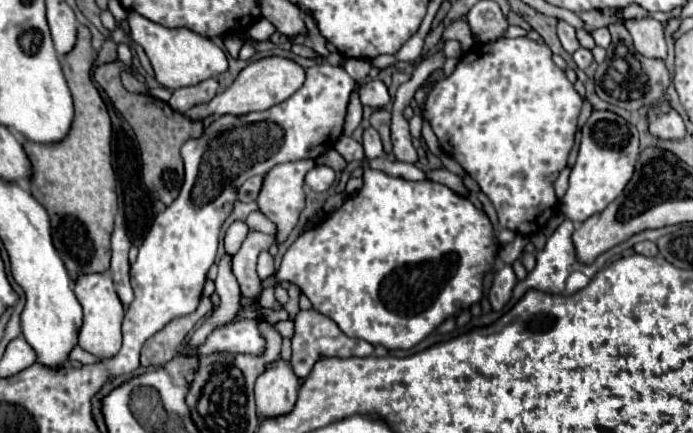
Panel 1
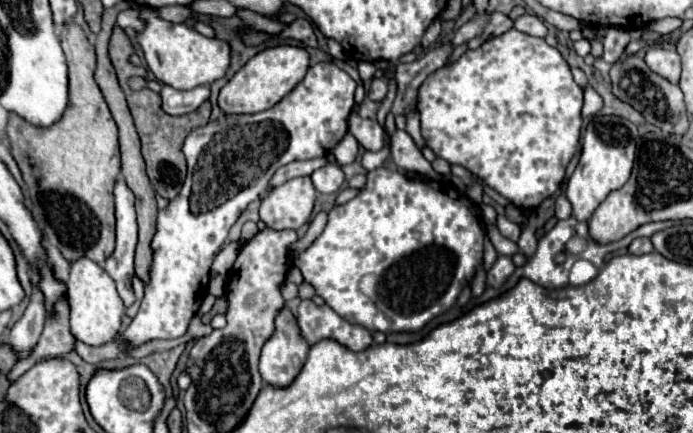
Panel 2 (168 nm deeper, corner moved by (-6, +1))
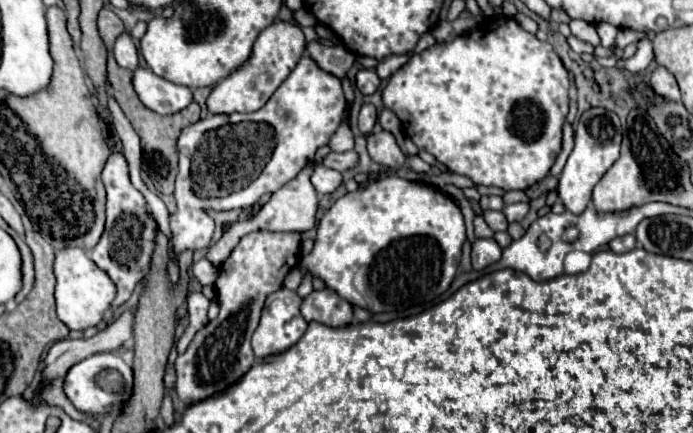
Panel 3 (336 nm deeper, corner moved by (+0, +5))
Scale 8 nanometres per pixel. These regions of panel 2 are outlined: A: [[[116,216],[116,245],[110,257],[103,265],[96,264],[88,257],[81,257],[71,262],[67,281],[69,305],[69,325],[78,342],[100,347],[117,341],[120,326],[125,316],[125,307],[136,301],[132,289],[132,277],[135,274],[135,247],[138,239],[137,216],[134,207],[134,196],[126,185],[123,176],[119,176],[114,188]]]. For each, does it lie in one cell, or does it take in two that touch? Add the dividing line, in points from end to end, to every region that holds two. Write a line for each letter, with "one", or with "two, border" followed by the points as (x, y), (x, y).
A: two, border (102, 265), (103, 269), (113, 280), (117, 294), (125, 306)

